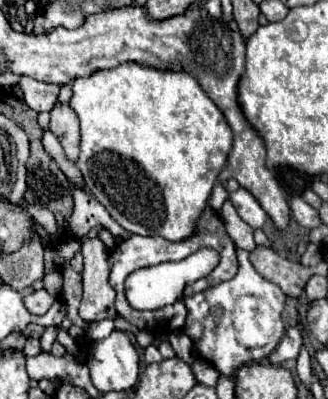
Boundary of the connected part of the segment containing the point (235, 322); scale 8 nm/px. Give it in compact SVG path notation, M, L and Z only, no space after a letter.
M237 249L239 273L215 287L209 287L191 297L181 297L187 307L187 323L183 333L193 341L193 349L223 375L231 377L239 367L259 363L279 345L285 325L281 313L285 309L283 291L255 271L249 261L249 251Z

